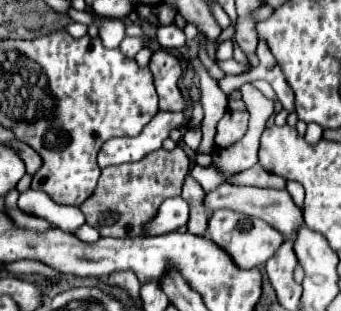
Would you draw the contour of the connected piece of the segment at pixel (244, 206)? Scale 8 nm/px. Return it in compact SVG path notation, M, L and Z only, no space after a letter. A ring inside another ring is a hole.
M221 184L217 190L209 192L207 196L209 212L217 208L231 208L237 212L245 212L249 216L261 218L273 228L277 228L285 238L293 238L293 234L303 226L303 212L301 208L291 200L287 190L267 190L267 188L251 188L251 186L233 186L233 184Z

